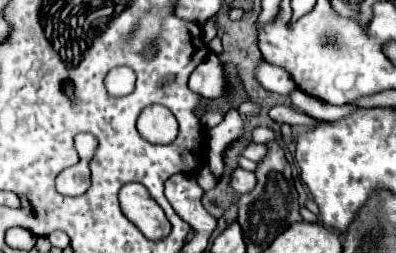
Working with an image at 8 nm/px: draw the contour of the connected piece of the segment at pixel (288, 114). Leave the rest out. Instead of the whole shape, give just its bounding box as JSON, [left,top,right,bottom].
[269,106,317,126]

